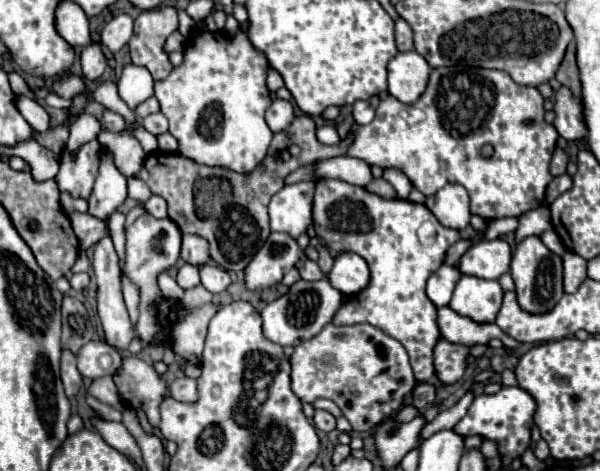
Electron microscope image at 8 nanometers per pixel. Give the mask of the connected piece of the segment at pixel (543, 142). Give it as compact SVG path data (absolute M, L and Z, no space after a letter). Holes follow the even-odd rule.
M438 67L432 69L428 87L416 103L406 105L388 95L380 101L372 123L354 123L350 127L350 133L354 137L346 155L364 159L368 165L378 165L382 169L400 169L426 197L434 195L446 183L458 183L470 195L472 213L484 219L492 221L500 217L518 217L544 203L546 185L552 181L548 165L556 147L558 131L554 131L554 125L548 125L544 121L542 105L544 99L536 87L516 85L504 71L476 67L460 71L456 67ZM486 143L494 147L494 155L490 159L484 159L480 155L480 149Z

